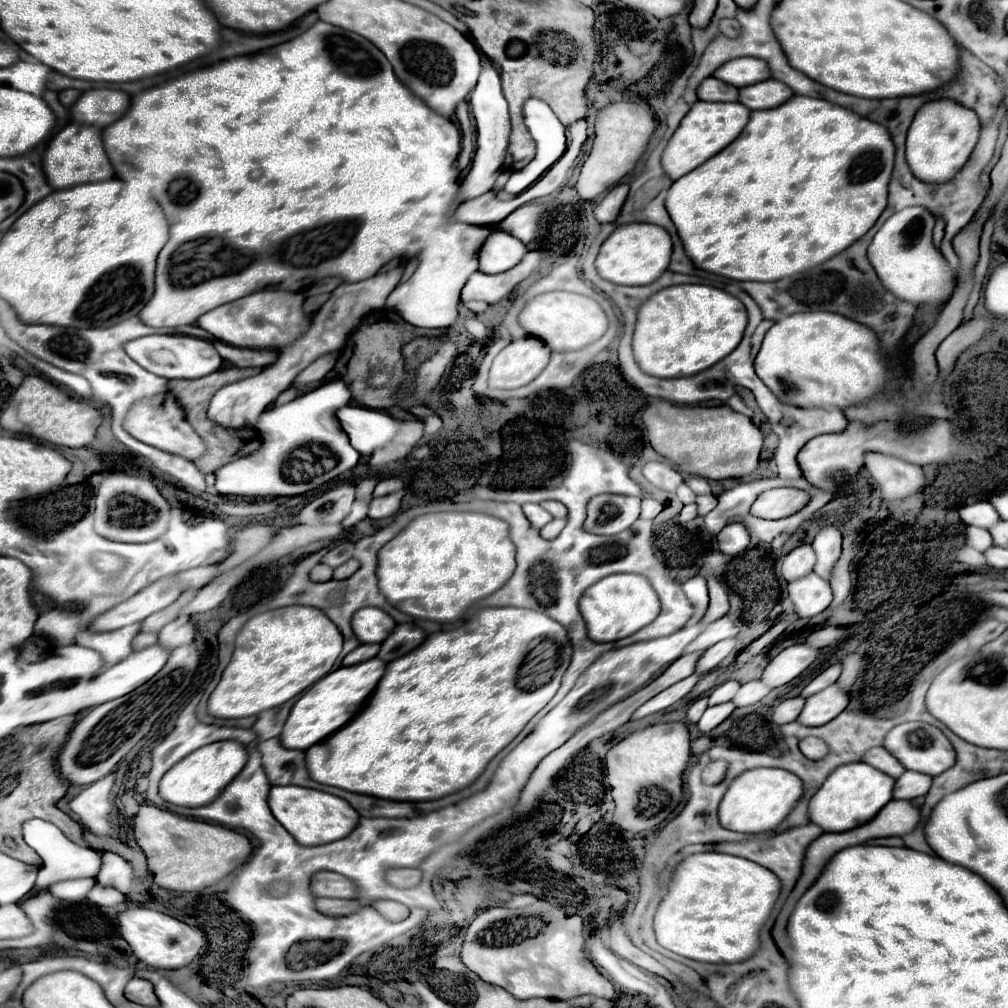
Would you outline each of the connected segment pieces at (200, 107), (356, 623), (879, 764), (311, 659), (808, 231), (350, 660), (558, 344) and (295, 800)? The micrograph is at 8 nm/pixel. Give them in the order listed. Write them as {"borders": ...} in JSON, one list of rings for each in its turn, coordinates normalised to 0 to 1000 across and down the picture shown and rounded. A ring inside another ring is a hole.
{"borders":[[[[317,20],[312,26],[308,26],[304,32],[294,36],[292,40],[280,44],[274,50],[274,54],[272,54],[272,48],[266,48],[256,54],[228,58],[228,60],[222,60],[210,67],[200,67],[194,71],[181,73],[177,77],[163,81],[163,85],[153,85],[153,87],[147,87],[147,89],[135,93],[131,97],[129,109],[119,119],[115,119],[107,127],[103,127],[101,139],[103,139],[105,153],[111,161],[114,174],[117,177],[127,178],[129,175],[130,179],[137,176],[137,180],[140,182],[152,182],[151,194],[161,204],[161,208],[167,216],[167,222],[169,222],[169,238],[165,240],[165,244],[161,246],[161,250],[157,254],[155,290],[149,296],[149,300],[143,304],[143,308],[139,310],[139,317],[153,325],[192,321],[196,313],[200,313],[202,310],[206,310],[218,302],[236,298],[244,292],[250,292],[264,284],[274,284],[278,280],[317,278],[323,274],[337,274],[337,276],[343,276],[343,280],[363,278],[363,276],[371,274],[383,260],[387,260],[391,256],[413,256],[415,262],[421,264],[421,268],[415,272],[415,266],[413,266],[413,270],[401,282],[393,284],[389,288],[389,292],[385,294],[383,304],[391,306],[391,308],[393,308],[393,304],[411,304],[411,298],[415,300],[415,296],[417,296],[417,306],[401,306],[401,310],[397,310],[397,313],[405,321],[415,323],[415,325],[446,325],[450,319],[440,319],[440,296],[456,298],[456,288],[460,286],[466,272],[474,268],[474,250],[476,250],[474,246],[482,238],[480,232],[486,230],[484,224],[464,224],[464,222],[454,222],[448,218],[448,212],[456,204],[456,179],[454,179],[456,169],[450,167],[450,171],[448,171],[450,181],[444,175],[450,159],[456,153],[456,129],[444,117],[440,117],[440,115],[433,113],[429,107],[421,105],[421,101],[417,101],[417,97],[413,97],[401,85],[391,75],[387,62],[381,58],[381,54],[377,54],[377,50],[373,46],[369,46],[369,42],[365,42],[363,38],[359,38],[351,32],[339,30],[335,26],[329,26],[329,24],[323,24]],[[325,222],[329,222],[327,236],[321,236],[321,244],[302,244],[302,240],[298,240],[300,230],[317,228]],[[210,234],[220,236],[228,244],[218,244],[218,252],[210,252],[210,256],[206,256],[206,252],[202,252],[202,248],[206,248],[206,244],[210,244]],[[187,264],[194,264],[194,272],[202,272],[202,276],[198,276],[198,280],[179,280],[179,276],[175,276],[175,272],[179,272],[179,268],[183,268],[183,272],[187,272]]],[[[357,603],[349,613],[349,625],[357,637],[381,637],[393,617],[377,603]]],[[[863,742],[857,748],[857,756],[883,768],[885,772],[893,772],[893,768],[897,768],[897,760],[893,760],[893,756],[889,752],[885,752],[885,748],[881,748],[881,744],[877,744],[877,742]]],[[[286,601],[254,609],[242,619],[242,623],[234,631],[230,655],[224,661],[220,675],[206,692],[206,708],[212,712],[244,712],[274,702],[284,694],[292,692],[294,688],[298,688],[300,685],[304,685],[306,681],[310,681],[312,677],[315,677],[317,673],[321,673],[329,665],[337,647],[339,629],[329,619],[329,615],[315,603]]],[[[788,95],[786,101],[778,101],[772,107],[758,109],[758,111],[746,111],[742,125],[726,141],[726,145],[718,147],[718,151],[712,151],[708,157],[698,161],[694,167],[683,171],[681,175],[677,175],[675,179],[671,179],[665,185],[663,194],[661,194],[661,208],[673,228],[673,234],[677,236],[677,240],[681,240],[681,252],[687,256],[690,266],[712,272],[712,274],[720,274],[726,278],[770,280],[770,278],[800,270],[806,264],[819,260],[821,256],[827,256],[829,252],[833,252],[833,248],[839,248],[845,240],[853,238],[869,222],[871,214],[879,206],[881,177],[885,175],[887,155],[889,155],[889,145],[885,141],[885,135],[881,133],[881,129],[875,123],[869,123],[869,121],[865,121],[841,107],[825,103],[821,99]]],[[[357,639],[353,645],[349,645],[341,655],[339,659],[341,661],[349,661],[349,659],[357,659],[357,657],[363,657],[367,653],[371,653],[377,645],[377,639]]],[[[542,290],[528,296],[514,313],[516,323],[536,337],[540,337],[548,349],[575,347],[591,339],[603,327],[603,315],[595,302],[583,294],[569,290]]],[[[270,780],[266,790],[272,812],[298,835],[300,839],[315,839],[343,831],[355,817],[355,806],[339,792],[325,786],[300,782],[300,780]]]]}

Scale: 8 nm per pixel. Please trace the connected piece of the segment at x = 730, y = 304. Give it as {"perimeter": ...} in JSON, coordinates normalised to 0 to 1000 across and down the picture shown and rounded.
{"perimeter":[[[700,282],[663,284],[635,304],[627,347],[635,367],[645,373],[688,373],[720,355],[734,341],[738,325],[740,306],[726,292]]]}

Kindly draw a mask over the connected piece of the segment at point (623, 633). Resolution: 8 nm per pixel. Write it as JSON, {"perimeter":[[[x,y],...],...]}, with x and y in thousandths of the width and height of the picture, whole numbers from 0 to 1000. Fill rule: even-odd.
{"perimeter":[[[607,569],[593,575],[577,589],[575,607],[587,635],[611,637],[643,621],[651,609],[655,609],[655,595],[643,573],[635,569]]]}

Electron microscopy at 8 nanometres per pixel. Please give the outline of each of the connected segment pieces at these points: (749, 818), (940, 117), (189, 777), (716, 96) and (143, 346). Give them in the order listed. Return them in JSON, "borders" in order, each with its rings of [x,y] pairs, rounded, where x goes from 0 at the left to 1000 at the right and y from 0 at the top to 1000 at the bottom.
{"borders":[[[[748,762],[736,766],[722,782],[714,796],[714,817],[722,823],[736,827],[760,827],[768,825],[780,810],[788,804],[798,788],[798,776],[776,762]]],[[[927,99],[917,103],[901,129],[899,137],[899,159],[905,173],[921,183],[938,183],[942,181],[954,165],[958,165],[972,139],[972,117],[966,109],[960,109],[944,99]]],[[[220,734],[206,740],[196,742],[183,754],[179,754],[175,760],[171,760],[159,774],[159,790],[175,800],[185,802],[196,802],[212,796],[218,786],[238,768],[238,764],[244,760],[246,748],[238,736],[232,734]]],[[[708,75],[700,77],[692,87],[692,97],[700,101],[730,101],[734,89],[726,83],[710,79]]],[[[159,331],[141,333],[141,335],[125,339],[123,347],[143,367],[147,367],[155,373],[167,375],[167,377],[171,377],[171,375],[183,375],[183,377],[200,375],[200,373],[216,367],[220,361],[220,355],[214,351],[210,339],[190,335],[190,333],[181,333],[181,331],[175,331],[175,333],[159,333]]]]}

